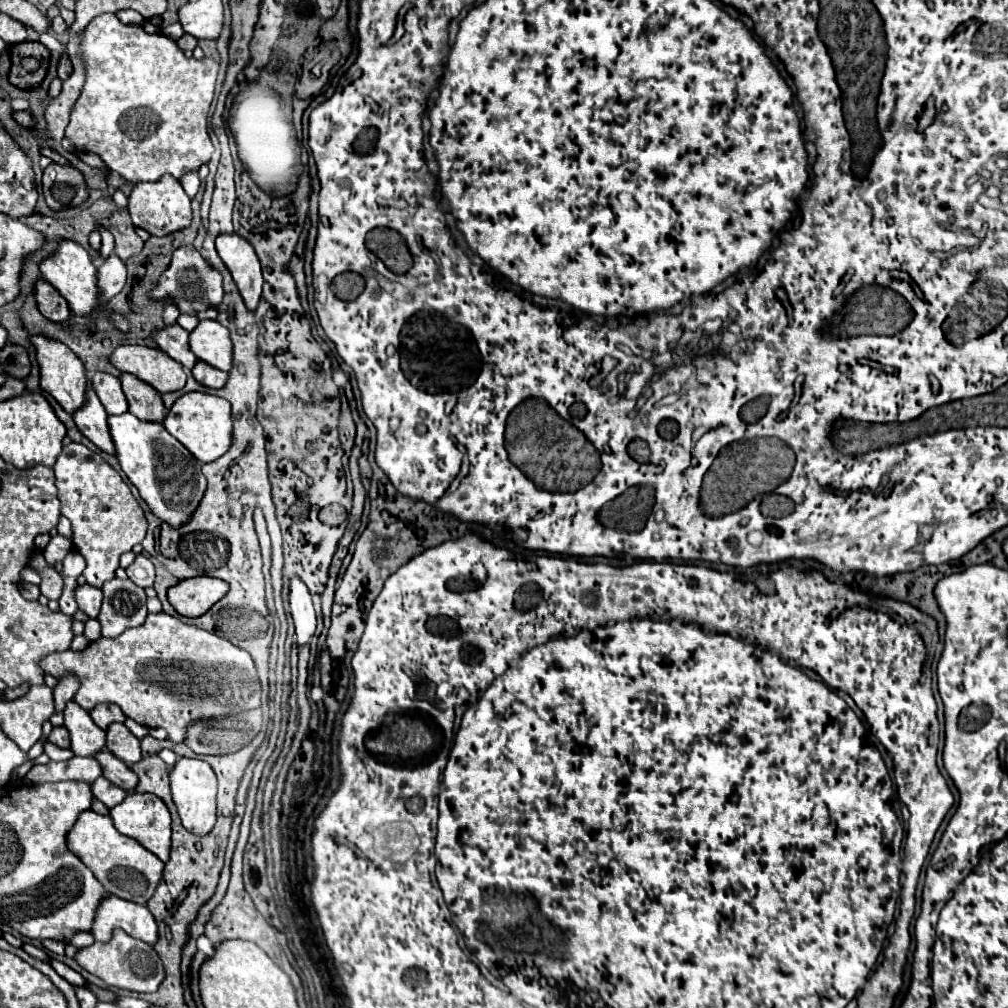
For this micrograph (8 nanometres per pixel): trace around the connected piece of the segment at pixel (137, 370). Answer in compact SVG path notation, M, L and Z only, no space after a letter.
M121 345L109 355L109 361L121 373L135 375L159 393L179 391L187 379L187 373L181 363L169 359L163 351L151 347Z

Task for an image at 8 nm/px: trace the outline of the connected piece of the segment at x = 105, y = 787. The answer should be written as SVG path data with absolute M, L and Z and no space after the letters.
M99 777L93 781L93 793L95 797L105 803L109 809L113 809L115 805L119 805L123 799L125 799L125 791L121 791L117 785L113 785L109 779L105 777Z

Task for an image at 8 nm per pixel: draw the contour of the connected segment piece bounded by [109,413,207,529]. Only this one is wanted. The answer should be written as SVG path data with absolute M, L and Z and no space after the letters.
M131 413L111 415L109 429L115 441L117 459L127 479L137 487L149 511L169 527L177 529L189 523L207 489L207 479L201 473L201 463L177 441L161 423L145 423Z

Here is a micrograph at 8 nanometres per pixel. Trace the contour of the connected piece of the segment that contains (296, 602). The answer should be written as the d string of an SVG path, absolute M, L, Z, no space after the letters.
M291 579L289 605L291 605L293 621L295 621L297 645L307 645L315 633L317 621L315 621L315 609L311 603L311 595L307 587L301 583L301 579Z

